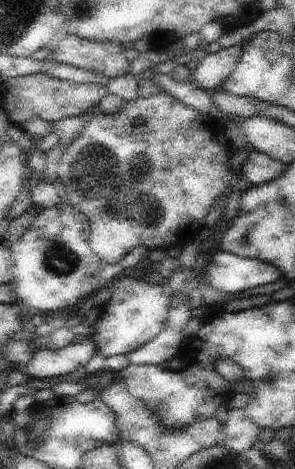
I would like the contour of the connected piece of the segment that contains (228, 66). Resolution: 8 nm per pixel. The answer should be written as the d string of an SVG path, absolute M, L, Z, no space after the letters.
M239 43L219 51L208 51L207 55L192 66L192 77L195 85L212 92L233 73L240 57L243 55L245 43Z

